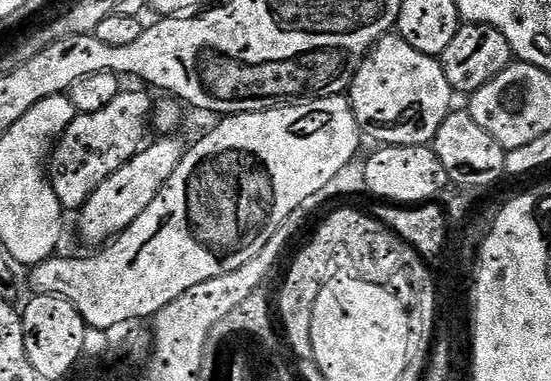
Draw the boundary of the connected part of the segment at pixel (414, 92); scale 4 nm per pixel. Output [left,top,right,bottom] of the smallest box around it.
[349,32,453,146]

